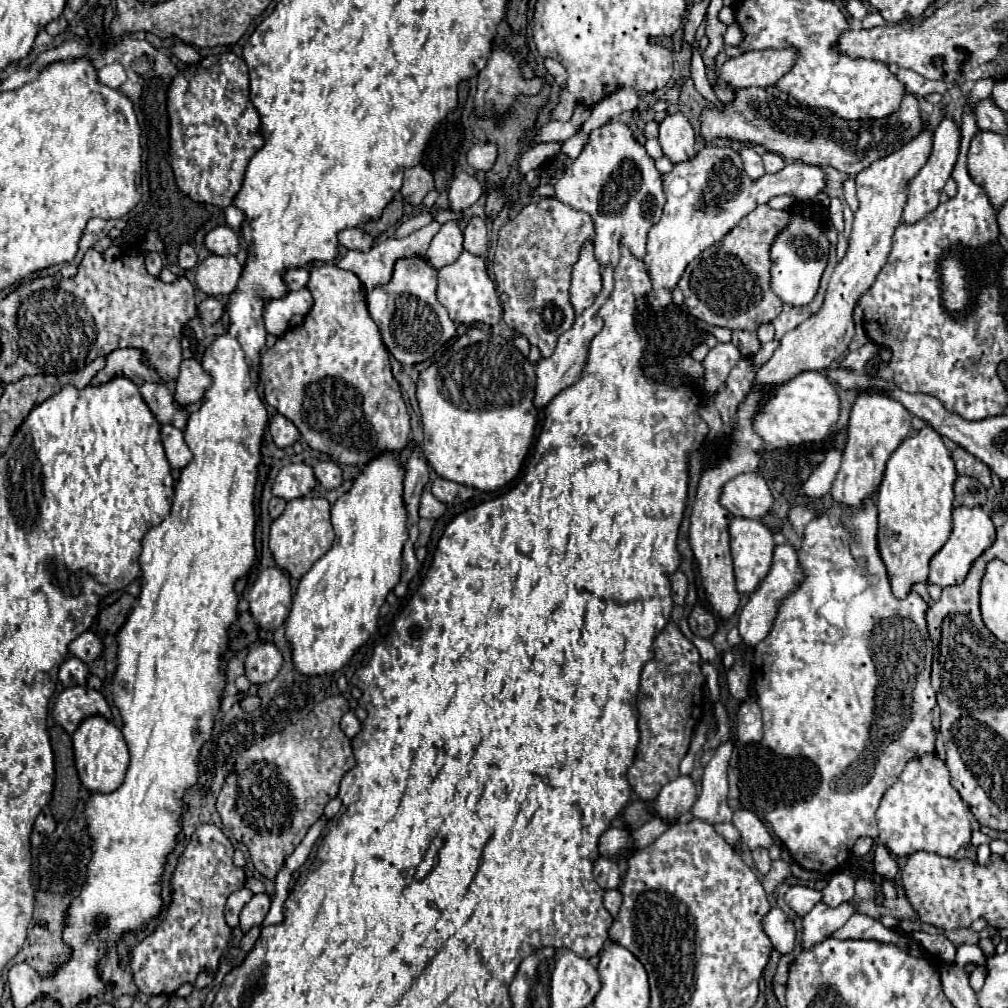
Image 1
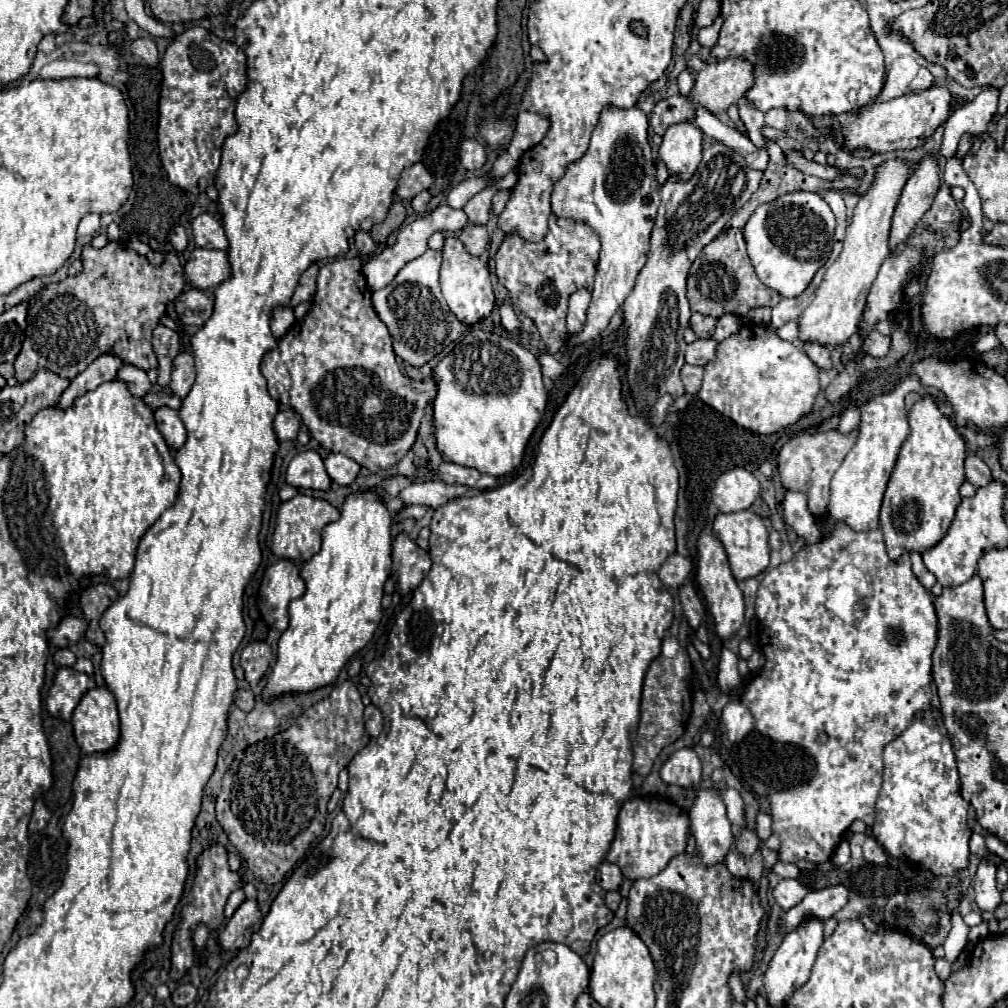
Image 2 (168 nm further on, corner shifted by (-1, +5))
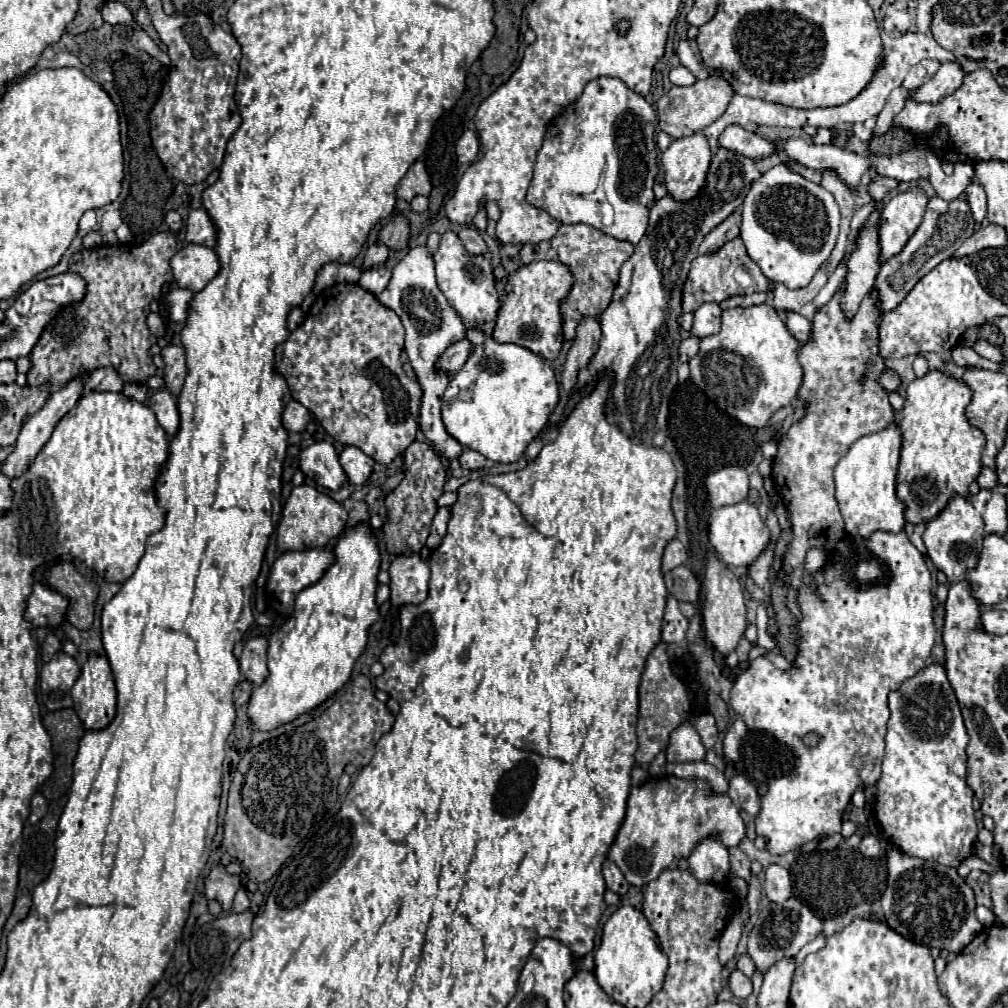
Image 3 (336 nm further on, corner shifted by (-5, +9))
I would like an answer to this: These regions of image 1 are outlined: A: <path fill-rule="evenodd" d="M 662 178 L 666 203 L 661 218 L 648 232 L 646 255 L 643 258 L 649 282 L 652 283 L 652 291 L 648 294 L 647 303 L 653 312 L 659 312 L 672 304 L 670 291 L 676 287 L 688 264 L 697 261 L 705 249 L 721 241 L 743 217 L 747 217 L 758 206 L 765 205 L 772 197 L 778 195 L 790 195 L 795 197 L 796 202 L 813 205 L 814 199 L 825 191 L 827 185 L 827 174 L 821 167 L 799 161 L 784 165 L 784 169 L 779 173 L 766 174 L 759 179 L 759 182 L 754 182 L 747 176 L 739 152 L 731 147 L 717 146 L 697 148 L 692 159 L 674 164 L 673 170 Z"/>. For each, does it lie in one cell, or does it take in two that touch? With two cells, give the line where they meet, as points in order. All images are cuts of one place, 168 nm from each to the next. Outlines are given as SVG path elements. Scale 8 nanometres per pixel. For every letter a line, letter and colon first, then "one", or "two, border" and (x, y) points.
A: one

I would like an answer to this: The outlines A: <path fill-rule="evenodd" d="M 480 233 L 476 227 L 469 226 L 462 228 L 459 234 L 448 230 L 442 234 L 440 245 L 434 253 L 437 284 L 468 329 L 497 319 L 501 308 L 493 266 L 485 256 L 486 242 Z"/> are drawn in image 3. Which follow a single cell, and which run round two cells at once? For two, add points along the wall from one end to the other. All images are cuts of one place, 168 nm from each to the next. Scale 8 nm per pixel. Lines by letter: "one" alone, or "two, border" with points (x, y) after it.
A: two, border (458, 234), (457, 236), (469, 253), (484, 255)

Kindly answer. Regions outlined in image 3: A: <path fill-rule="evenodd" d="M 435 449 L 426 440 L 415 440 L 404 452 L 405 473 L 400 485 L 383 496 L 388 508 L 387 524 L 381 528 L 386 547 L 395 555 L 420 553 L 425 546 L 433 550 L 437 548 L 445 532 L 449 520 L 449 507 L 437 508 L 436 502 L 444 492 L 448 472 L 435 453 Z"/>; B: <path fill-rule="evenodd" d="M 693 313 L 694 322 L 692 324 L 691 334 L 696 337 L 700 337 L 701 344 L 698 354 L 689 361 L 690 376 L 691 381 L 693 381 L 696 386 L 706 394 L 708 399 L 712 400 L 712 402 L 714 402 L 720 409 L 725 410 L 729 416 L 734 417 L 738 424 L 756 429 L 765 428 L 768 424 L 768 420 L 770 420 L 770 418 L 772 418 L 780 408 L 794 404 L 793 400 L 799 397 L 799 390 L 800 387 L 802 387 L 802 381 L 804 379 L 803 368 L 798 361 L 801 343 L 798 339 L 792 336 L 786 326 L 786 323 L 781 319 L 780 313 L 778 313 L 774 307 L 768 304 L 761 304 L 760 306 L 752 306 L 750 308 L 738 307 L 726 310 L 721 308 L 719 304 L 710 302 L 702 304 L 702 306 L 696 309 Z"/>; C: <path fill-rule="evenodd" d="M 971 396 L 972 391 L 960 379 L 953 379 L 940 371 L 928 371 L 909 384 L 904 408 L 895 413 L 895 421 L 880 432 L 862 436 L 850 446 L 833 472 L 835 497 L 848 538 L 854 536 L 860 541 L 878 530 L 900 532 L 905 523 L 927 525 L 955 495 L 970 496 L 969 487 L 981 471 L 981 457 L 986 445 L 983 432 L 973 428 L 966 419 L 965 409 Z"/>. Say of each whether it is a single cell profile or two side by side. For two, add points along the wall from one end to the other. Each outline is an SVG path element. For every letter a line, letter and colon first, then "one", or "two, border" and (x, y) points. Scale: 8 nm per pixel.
A: two, border (437, 508), (429, 526), (428, 535), (424, 542), (425, 545)
B: two, border (723, 309), (719, 330), (701, 339)
C: two, border (894, 421), (901, 434), (894, 489), (896, 496), (903, 503), (905, 522)

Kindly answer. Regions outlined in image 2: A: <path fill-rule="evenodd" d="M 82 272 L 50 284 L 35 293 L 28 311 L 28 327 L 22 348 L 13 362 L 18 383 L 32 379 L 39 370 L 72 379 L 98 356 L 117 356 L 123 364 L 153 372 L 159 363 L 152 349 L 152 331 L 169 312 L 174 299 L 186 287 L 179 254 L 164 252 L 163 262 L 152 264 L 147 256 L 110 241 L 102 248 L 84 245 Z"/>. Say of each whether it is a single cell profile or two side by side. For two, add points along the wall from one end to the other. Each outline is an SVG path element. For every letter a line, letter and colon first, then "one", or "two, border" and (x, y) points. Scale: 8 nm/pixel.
A: one

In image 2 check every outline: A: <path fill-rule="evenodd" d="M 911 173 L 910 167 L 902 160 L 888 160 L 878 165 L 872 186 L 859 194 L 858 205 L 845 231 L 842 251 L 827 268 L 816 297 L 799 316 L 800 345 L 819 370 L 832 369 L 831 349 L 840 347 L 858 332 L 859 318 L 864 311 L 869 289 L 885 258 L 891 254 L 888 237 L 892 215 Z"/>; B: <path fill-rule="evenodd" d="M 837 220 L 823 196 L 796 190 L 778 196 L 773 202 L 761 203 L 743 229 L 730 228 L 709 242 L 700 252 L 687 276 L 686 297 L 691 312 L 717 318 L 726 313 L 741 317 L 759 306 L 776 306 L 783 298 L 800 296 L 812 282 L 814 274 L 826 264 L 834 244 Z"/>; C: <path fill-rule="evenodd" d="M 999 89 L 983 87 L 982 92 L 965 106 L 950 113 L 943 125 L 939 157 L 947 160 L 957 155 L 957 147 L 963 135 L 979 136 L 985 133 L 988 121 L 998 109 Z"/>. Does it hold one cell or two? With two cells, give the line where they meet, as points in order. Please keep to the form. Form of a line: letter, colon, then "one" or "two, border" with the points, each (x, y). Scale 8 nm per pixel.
A: two, border (800, 343), (819, 342), (831, 348)
B: two, border (743, 229), (742, 235), (746, 252), (757, 277), (781, 296)
C: one

